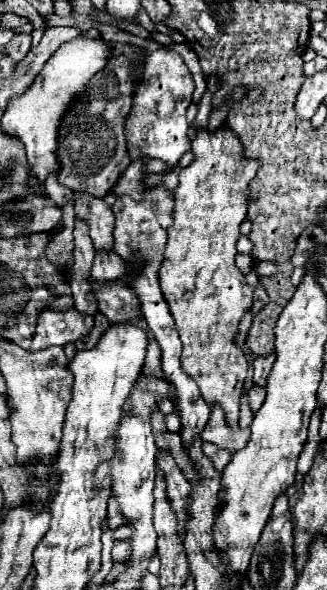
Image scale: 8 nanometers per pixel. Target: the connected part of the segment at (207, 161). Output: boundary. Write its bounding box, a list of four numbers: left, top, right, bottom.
[158,124,260,426]

